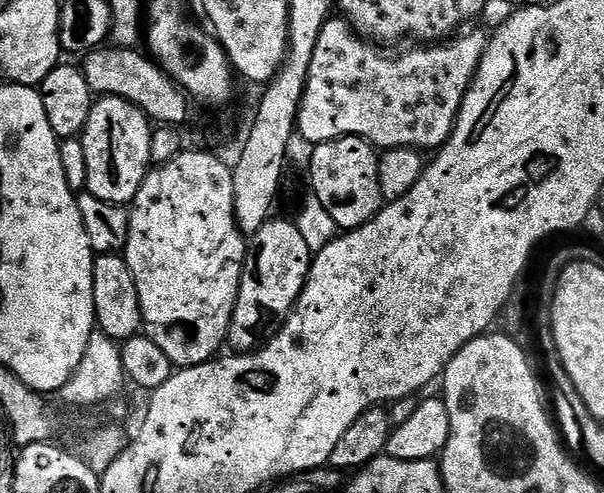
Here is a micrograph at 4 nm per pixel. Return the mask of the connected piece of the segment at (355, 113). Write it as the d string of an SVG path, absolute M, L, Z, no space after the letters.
M329 17L322 28L322 36L318 36L314 60L310 60L310 72L296 117L299 137L311 144L319 144L332 141L334 136L355 136L365 138L381 151L407 146L421 152L439 150L452 134L460 104L488 47L487 33L480 30L464 33L431 44L416 44L413 50L404 50L401 54L387 54L383 45L360 37L347 18Z

